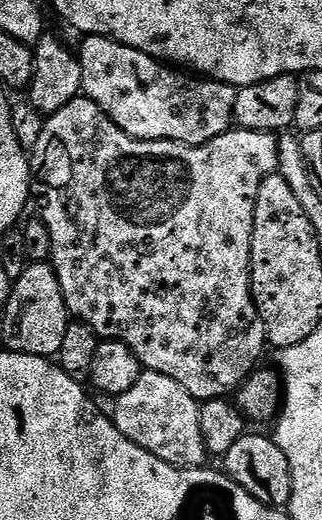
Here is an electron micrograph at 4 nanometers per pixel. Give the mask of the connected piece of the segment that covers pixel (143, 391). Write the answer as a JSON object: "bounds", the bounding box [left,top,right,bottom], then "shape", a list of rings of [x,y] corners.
{"bounds":[110,371,209,468],"shape":[[[141,371],[138,382],[134,382],[134,386],[126,390],[126,394],[115,397],[114,404],[116,409],[110,412],[110,419],[116,429],[130,438],[130,442],[142,446],[142,450],[154,454],[154,458],[162,458],[162,462],[175,468],[199,468],[209,459],[206,442],[202,442],[202,426],[198,422],[201,401],[182,390],[182,386],[174,382],[174,378],[157,372]]]}

